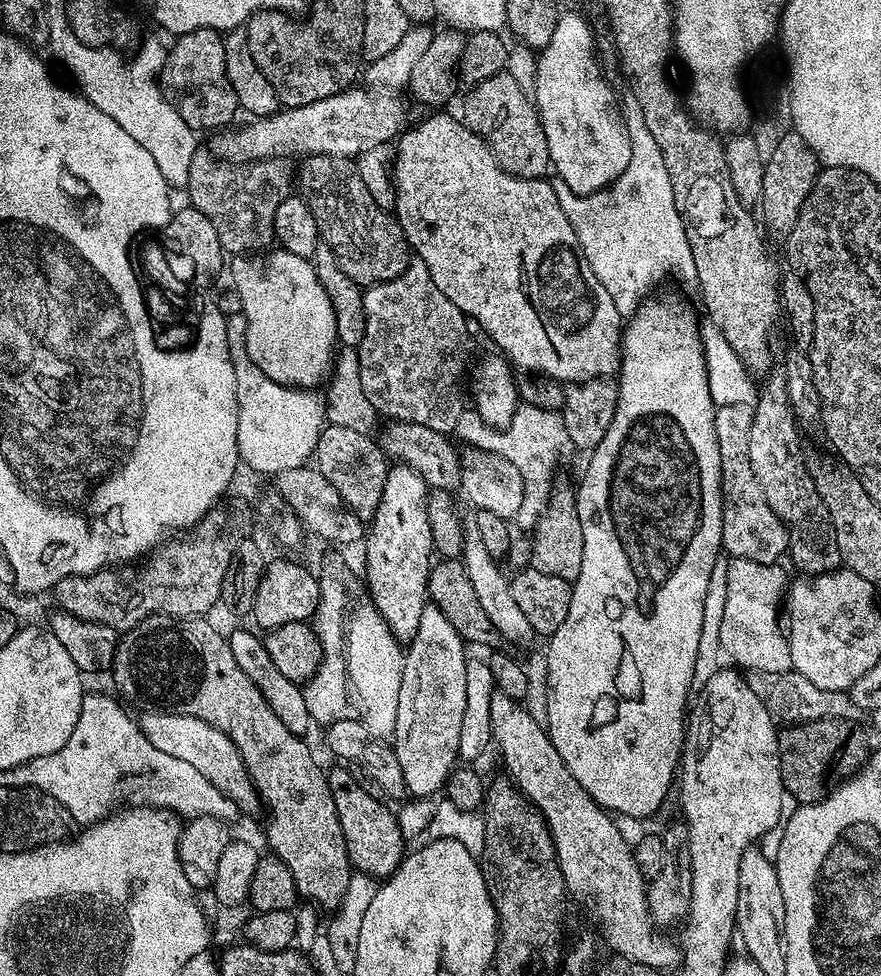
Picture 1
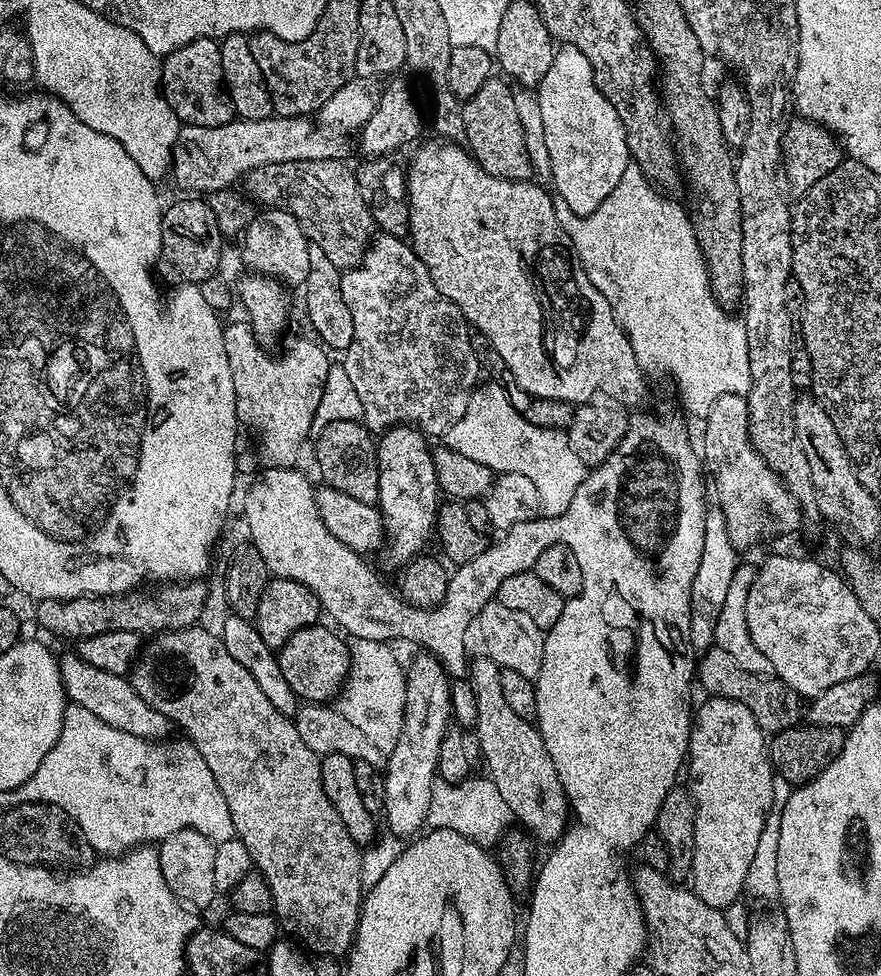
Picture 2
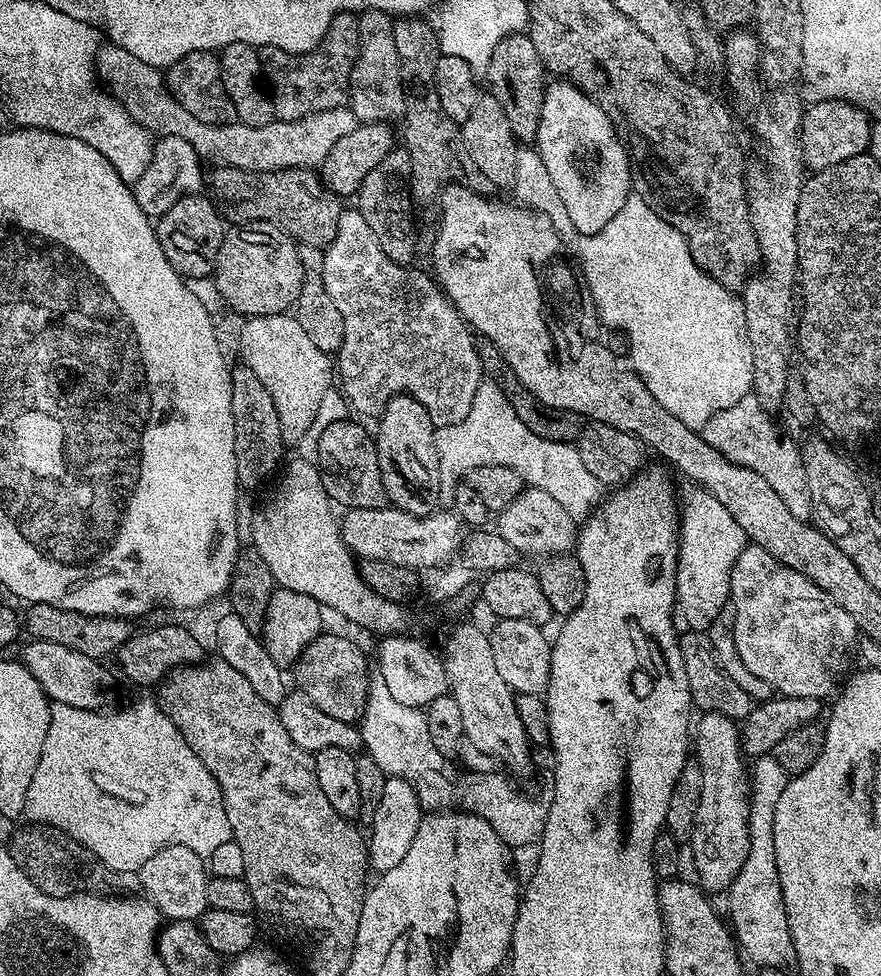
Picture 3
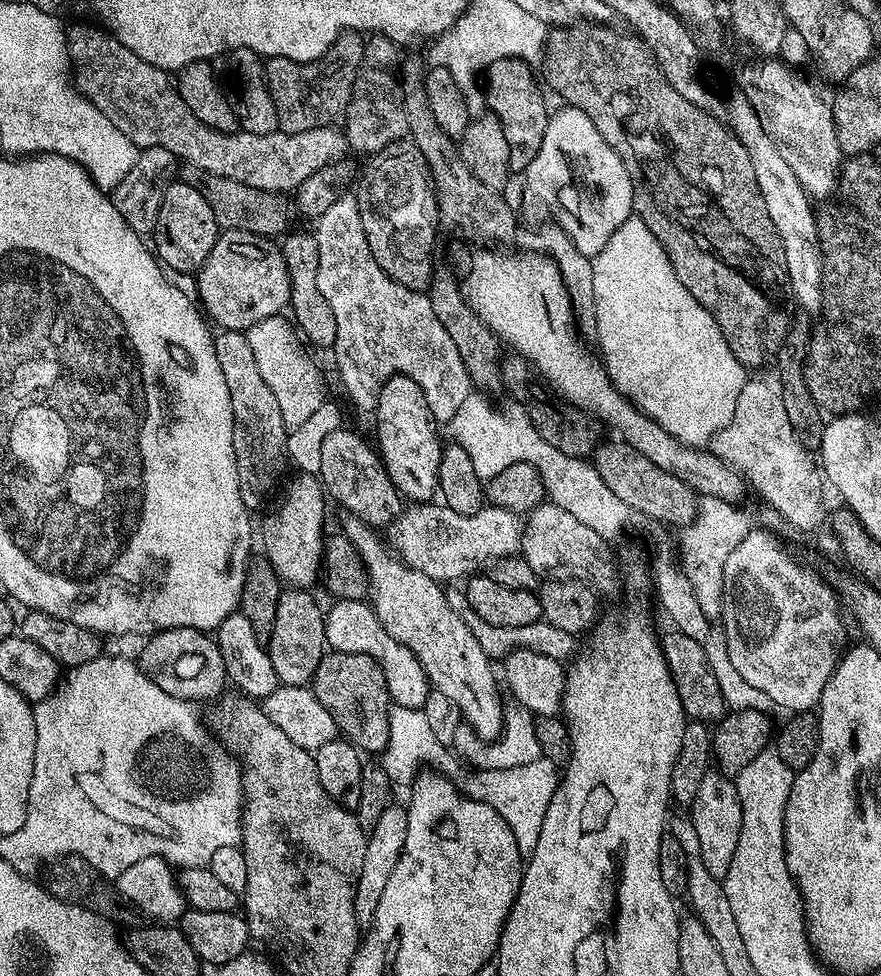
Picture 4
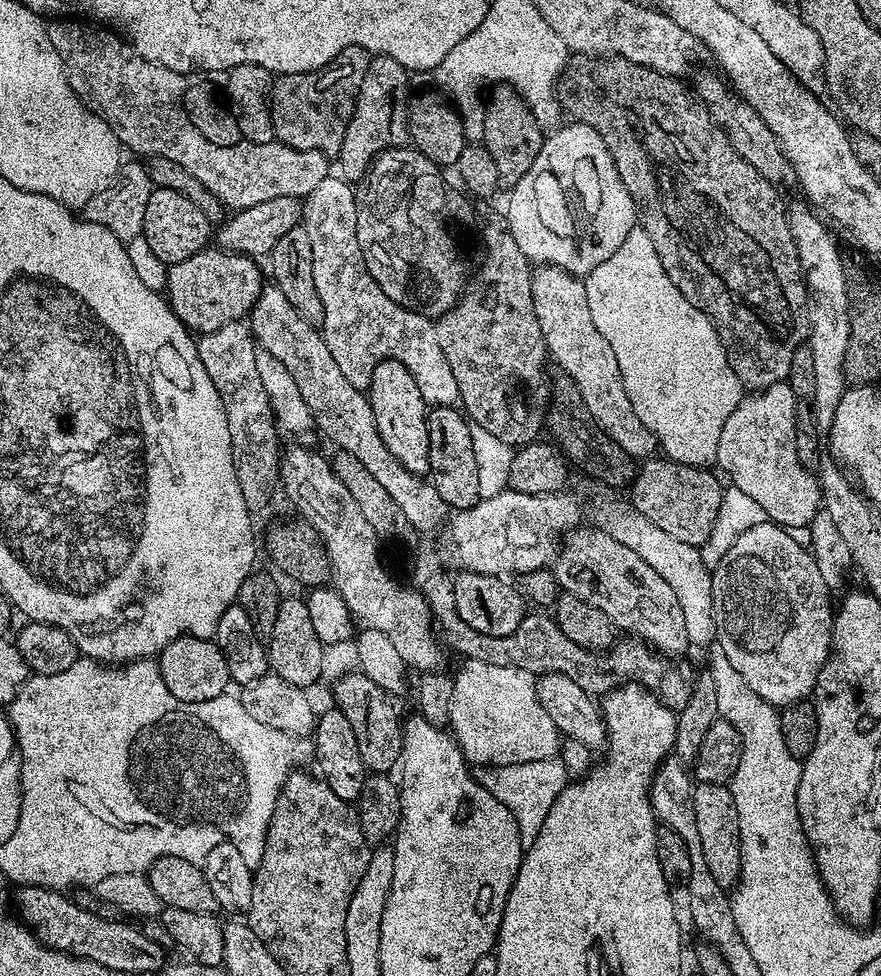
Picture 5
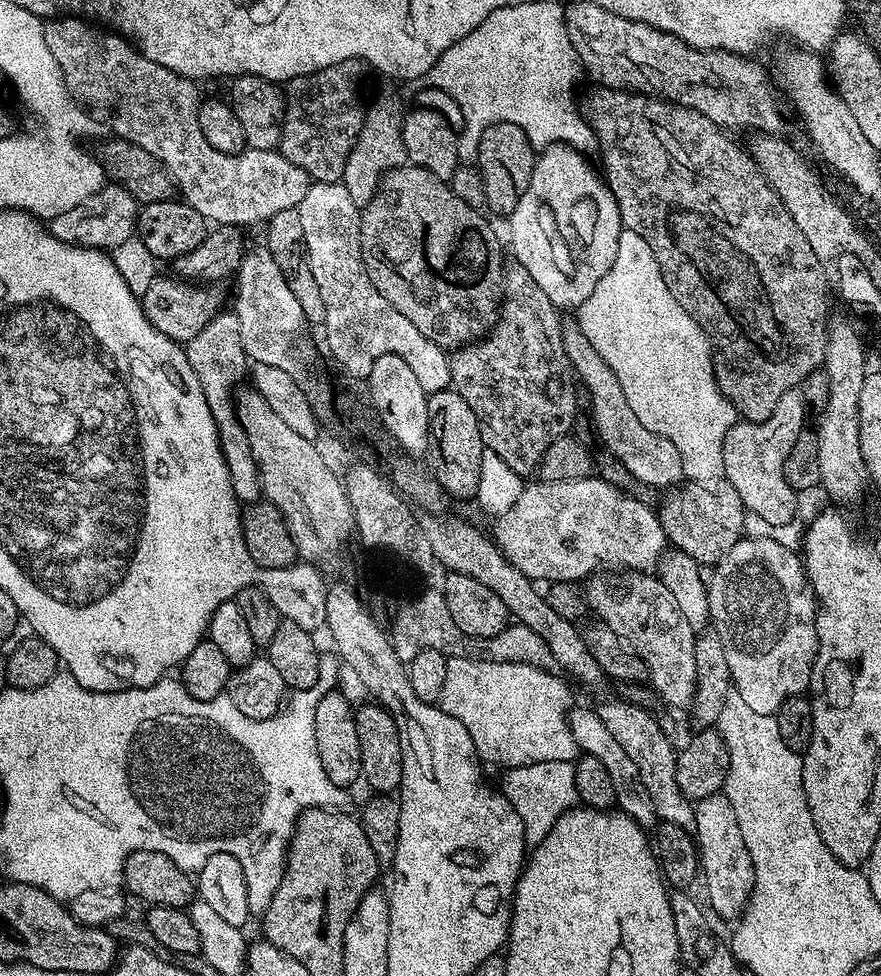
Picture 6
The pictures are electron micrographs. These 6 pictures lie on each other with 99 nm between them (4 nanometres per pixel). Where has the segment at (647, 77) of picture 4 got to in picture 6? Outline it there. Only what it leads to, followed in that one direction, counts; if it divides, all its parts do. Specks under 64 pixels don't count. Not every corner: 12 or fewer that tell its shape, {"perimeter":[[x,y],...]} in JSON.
{"perimeter":[[596,86],[624,228],[774,414],[823,365],[824,262],[698,110]]}

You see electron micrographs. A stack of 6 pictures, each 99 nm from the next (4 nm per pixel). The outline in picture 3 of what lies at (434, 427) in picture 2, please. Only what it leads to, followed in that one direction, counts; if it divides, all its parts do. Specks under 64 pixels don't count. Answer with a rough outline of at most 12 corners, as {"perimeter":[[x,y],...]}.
{"perimeter":[[359,210],[324,249],[338,384],[437,428],[470,414],[473,329],[427,271],[386,258]]}

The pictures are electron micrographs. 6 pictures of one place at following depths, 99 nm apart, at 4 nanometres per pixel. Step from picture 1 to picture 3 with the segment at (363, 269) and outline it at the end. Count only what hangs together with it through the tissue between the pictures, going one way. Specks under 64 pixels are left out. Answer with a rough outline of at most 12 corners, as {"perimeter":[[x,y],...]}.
{"perimeter":[[216,166],[206,192],[229,225],[255,220],[325,249],[342,211],[311,168]]}

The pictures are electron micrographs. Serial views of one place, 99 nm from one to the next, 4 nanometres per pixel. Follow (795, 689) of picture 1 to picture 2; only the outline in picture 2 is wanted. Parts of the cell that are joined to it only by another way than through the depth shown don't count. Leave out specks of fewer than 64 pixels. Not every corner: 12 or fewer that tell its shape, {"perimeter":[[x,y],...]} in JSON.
{"perimeter":[[715,646],[698,660],[709,697],[742,702],[765,734],[799,725],[802,697]]}

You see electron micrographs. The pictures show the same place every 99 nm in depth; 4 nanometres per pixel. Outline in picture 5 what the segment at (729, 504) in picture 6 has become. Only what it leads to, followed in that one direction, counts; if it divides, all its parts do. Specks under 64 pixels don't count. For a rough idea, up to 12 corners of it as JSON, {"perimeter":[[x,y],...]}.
{"perimeter":[[645,459],[632,507],[673,538],[710,538],[725,489],[708,468]]}

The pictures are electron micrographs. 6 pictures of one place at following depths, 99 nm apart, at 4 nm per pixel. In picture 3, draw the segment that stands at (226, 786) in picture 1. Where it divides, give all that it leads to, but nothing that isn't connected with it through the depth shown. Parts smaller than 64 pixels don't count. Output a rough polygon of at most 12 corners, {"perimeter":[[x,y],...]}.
{"perimeter":[[29,639],[22,663],[52,704],[100,710],[112,672],[56,642]]}

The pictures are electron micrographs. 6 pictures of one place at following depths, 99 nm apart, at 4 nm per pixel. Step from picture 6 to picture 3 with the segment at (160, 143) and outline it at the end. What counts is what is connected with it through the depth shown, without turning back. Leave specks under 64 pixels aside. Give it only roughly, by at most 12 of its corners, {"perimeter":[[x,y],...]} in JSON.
{"perimeter":[[111,42],[96,74],[157,137],[251,172],[315,169],[358,123],[351,107],[261,128],[203,124],[161,69]]}

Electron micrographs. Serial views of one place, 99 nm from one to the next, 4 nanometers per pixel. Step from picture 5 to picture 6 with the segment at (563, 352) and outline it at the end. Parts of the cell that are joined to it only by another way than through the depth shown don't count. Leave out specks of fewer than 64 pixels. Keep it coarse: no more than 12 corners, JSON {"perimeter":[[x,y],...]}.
{"perimeter":[[565,331],[605,451],[649,490],[685,479],[670,438],[639,421],[617,375]]}

